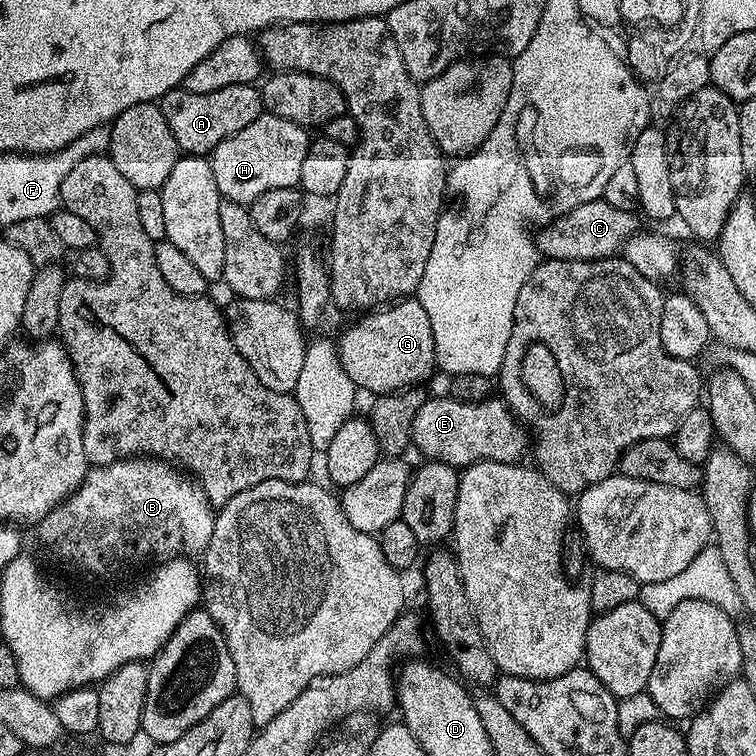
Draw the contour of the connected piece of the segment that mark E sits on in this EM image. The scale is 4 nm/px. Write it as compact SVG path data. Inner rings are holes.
M445 394L437 400L425 399L418 414L414 414L412 444L424 455L425 461L437 460L463 470L479 460L503 464L523 461L524 451L530 448L530 436L503 399L489 398L475 404Z

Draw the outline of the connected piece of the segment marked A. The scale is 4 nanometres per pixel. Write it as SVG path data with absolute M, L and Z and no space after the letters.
M235 84L210 94L194 94L181 86L161 96L158 103L162 118L166 118L170 125L170 134L174 134L174 142L178 142L181 153L194 156L208 156L218 142L230 138L230 134L238 134L238 130L250 126L250 122L264 112L264 103L256 84Z

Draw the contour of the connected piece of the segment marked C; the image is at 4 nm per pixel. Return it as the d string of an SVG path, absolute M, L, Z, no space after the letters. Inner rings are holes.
M603 198L586 202L575 208L570 214L559 216L551 224L541 227L538 232L538 247L541 257L550 260L606 260L615 257L623 249L626 241L638 232L637 213L618 210L610 206Z

